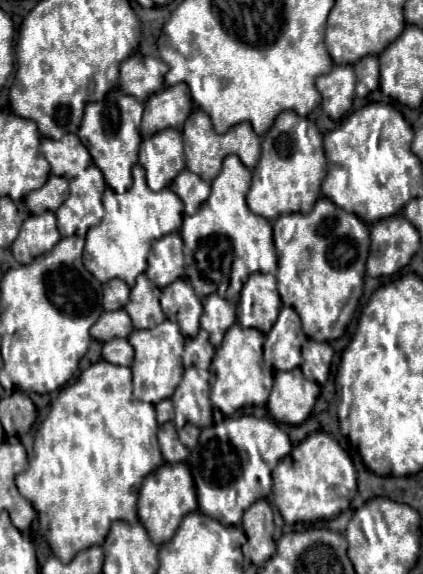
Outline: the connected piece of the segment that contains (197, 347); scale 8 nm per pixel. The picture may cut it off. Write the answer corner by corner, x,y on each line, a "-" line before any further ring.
200,330
196,338
186,340
184,364
186,364
186,366
194,366
194,368
204,368
204,370
208,370
214,354
215,348
208,342
208,332

